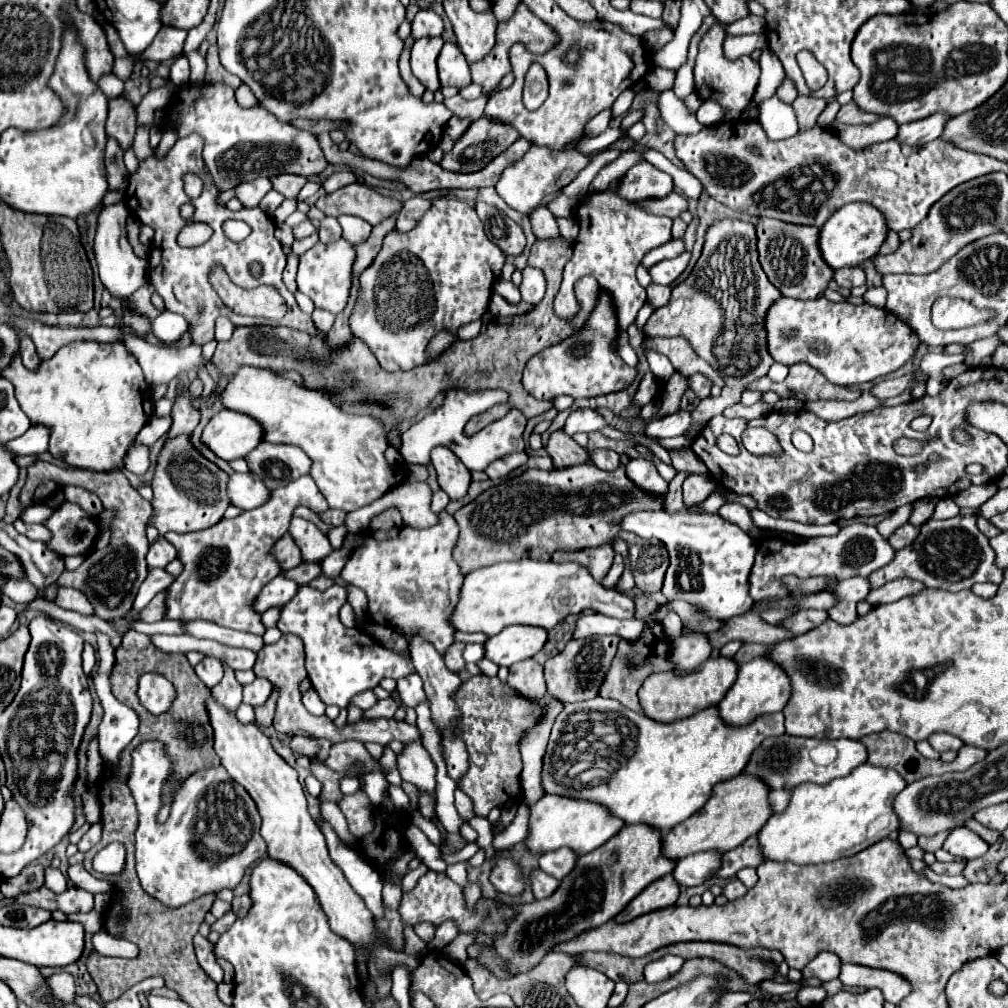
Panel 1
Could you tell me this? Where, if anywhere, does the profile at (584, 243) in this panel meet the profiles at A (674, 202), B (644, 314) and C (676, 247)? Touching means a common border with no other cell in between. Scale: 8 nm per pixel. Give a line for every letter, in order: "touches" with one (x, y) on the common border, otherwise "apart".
A: touches (650, 211)
B: touches (639, 310)
C: touches (652, 249)

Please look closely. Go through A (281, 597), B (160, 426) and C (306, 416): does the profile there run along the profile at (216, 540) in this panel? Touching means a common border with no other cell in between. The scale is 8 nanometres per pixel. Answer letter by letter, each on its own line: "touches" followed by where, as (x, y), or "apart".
A: touches (261, 590)
B: apart
C: touches (320, 490)

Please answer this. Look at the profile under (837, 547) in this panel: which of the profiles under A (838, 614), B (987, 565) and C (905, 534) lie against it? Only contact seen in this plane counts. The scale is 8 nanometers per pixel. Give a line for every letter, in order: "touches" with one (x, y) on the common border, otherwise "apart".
A: touches (852, 576)
B: touches (883, 566)
C: touches (891, 546)

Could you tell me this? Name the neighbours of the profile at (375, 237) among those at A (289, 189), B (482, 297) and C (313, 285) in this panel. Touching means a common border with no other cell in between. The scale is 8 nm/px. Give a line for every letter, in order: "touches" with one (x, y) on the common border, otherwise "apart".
A: apart
B: touches (372, 260)
C: touches (354, 261)

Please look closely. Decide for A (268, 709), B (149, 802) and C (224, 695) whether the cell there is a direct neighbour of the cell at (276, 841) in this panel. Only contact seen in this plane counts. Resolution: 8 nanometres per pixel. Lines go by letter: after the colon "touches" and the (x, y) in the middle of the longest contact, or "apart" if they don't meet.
A: touches (259, 726)
B: touches (253, 802)
C: touches (221, 705)

